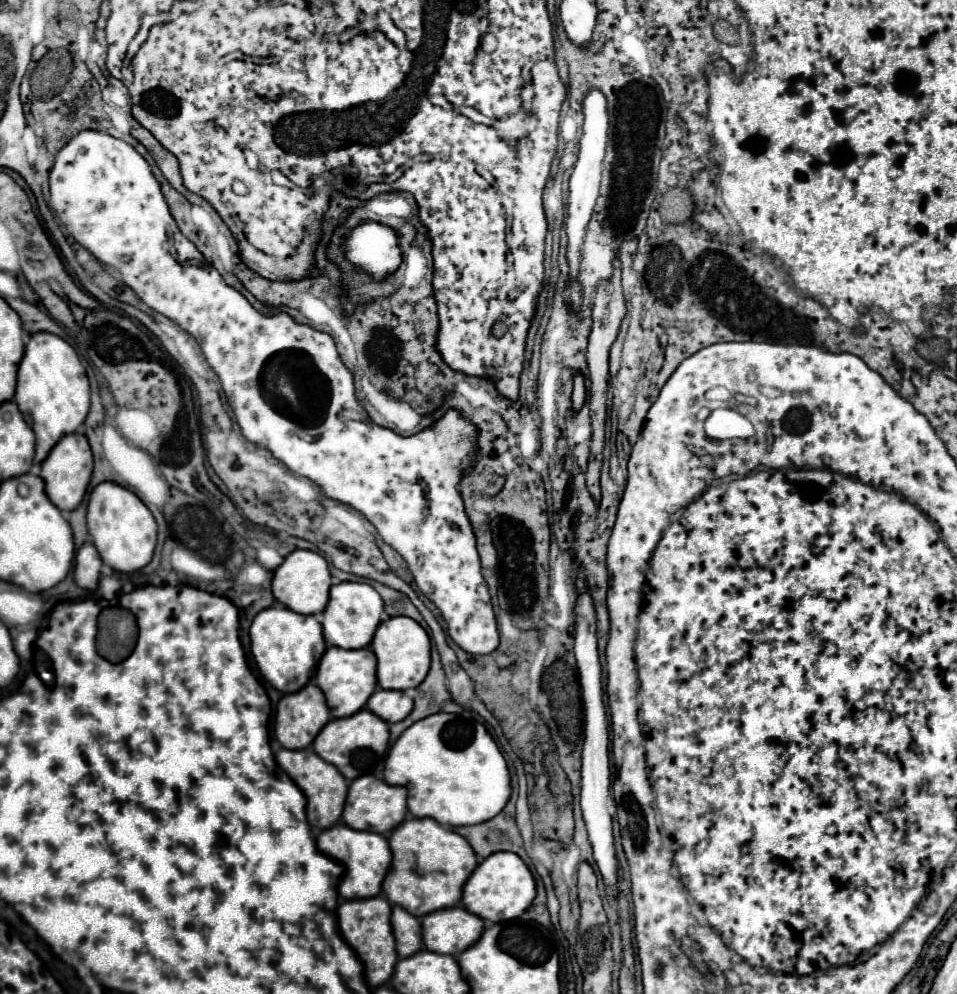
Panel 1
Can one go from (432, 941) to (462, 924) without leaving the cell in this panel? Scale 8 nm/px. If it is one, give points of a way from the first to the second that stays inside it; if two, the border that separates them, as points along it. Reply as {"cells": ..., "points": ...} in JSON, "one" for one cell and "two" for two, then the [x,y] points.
{"cells":"one","points":[[433,930],[456,921]]}

